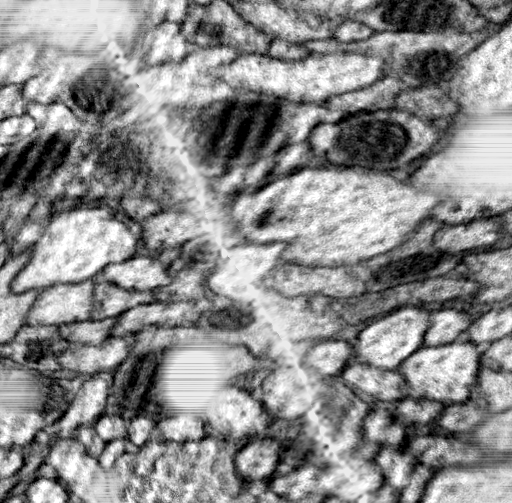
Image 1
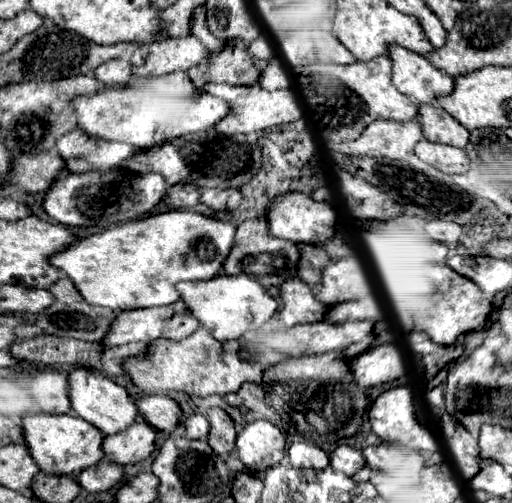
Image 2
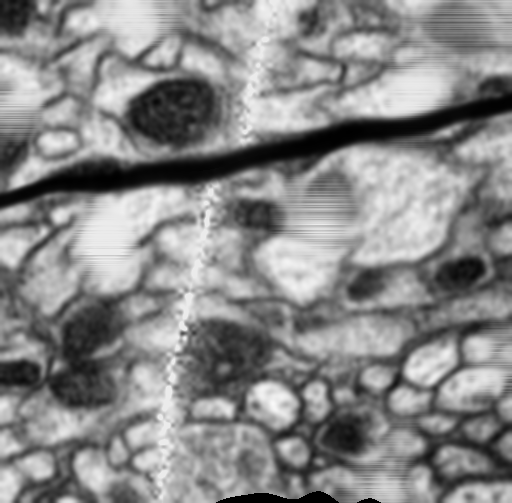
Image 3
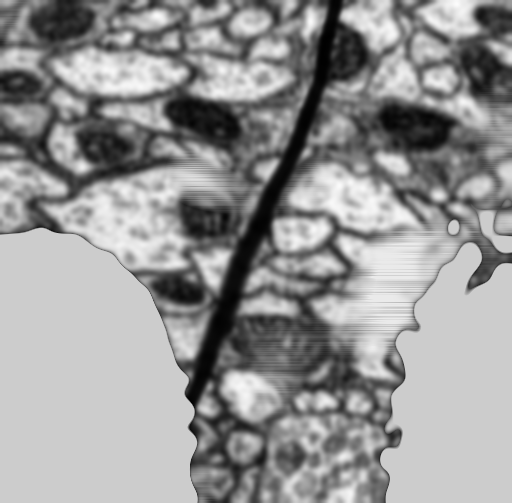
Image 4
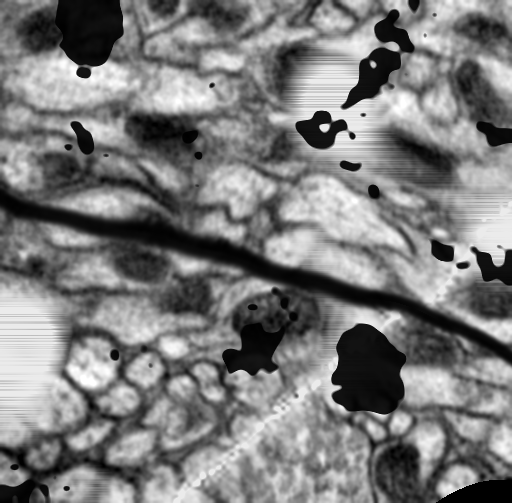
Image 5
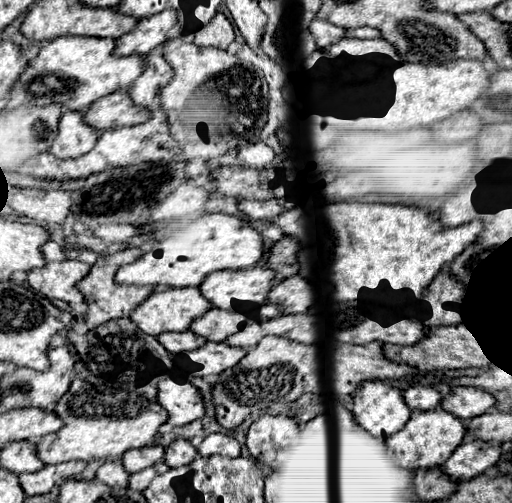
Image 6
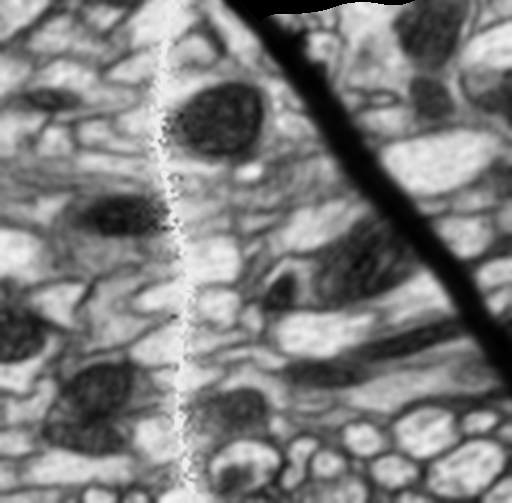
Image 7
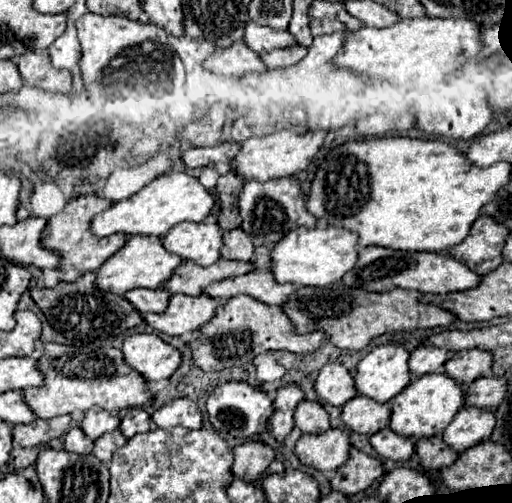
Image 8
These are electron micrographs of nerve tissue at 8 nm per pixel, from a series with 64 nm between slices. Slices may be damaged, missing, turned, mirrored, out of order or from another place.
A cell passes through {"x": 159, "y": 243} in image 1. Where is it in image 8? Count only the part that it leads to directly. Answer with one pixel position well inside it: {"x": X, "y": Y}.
{"x": 286, "y": 153}

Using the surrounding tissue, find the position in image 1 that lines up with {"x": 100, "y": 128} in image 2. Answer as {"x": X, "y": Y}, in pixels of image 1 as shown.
{"x": 368, "y": 76}

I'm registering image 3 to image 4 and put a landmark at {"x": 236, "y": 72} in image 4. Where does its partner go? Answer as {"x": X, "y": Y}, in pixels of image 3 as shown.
{"x": 295, "y": 105}

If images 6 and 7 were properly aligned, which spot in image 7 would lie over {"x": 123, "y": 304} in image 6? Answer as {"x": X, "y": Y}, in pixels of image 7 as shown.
{"x": 116, "y": 335}

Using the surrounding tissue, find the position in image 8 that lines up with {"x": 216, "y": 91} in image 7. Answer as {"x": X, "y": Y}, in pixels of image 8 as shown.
{"x": 134, "y": 44}

